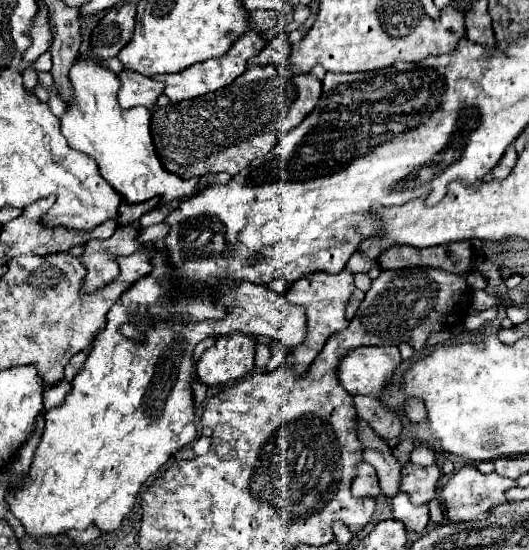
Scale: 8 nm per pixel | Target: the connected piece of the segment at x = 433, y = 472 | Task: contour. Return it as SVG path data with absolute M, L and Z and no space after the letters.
M406 463L402 467L400 491L406 493L416 507L420 507L426 505L432 497L436 497L438 481L440 481L440 469L436 463L428 467Z

